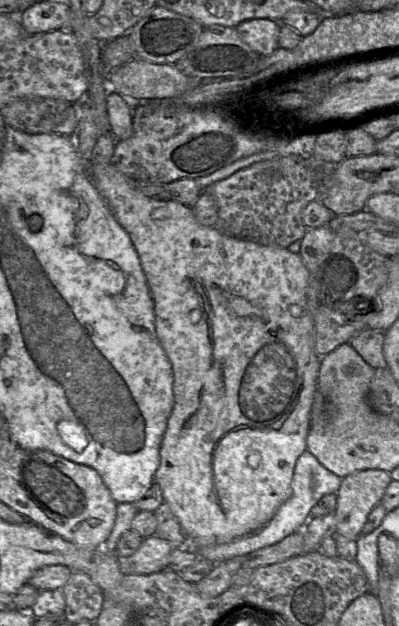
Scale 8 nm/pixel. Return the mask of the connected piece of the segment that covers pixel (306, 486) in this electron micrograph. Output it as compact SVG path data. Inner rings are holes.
M305 450L296 460L292 477L292 496L276 511L273 518L260 530L228 543L194 548L202 557L214 563L224 563L235 557L273 545L288 535L303 530L311 517L311 509L326 494L336 494L342 478L325 468L310 451Z

